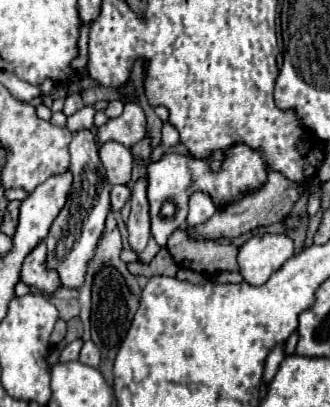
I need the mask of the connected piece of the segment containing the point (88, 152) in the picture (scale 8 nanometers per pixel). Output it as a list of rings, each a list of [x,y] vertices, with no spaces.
[[[82,129],[72,133],[70,143],[70,171],[72,171],[72,191],[64,209],[54,219],[50,233],[46,237],[48,259],[46,267],[56,269],[64,287],[80,287],[84,283],[86,267],[94,255],[98,239],[104,231],[104,221],[110,211],[110,181],[106,179],[102,161],[98,157],[98,147],[94,141],[94,133],[90,129]]]

